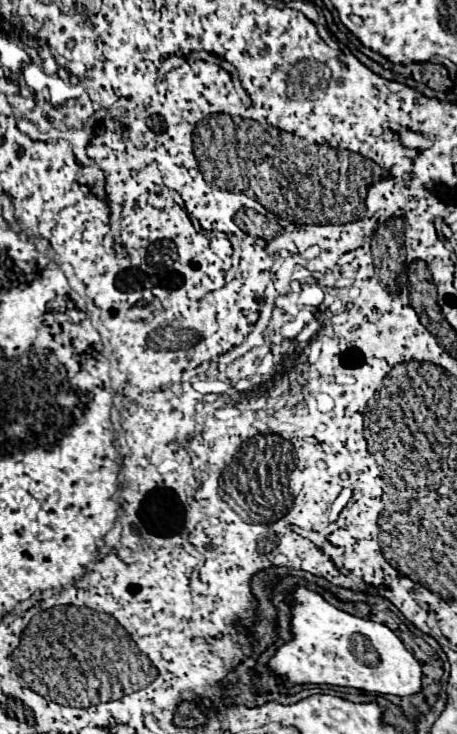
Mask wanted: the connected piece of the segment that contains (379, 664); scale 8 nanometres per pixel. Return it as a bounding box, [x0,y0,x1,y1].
[271,586,421,696]

